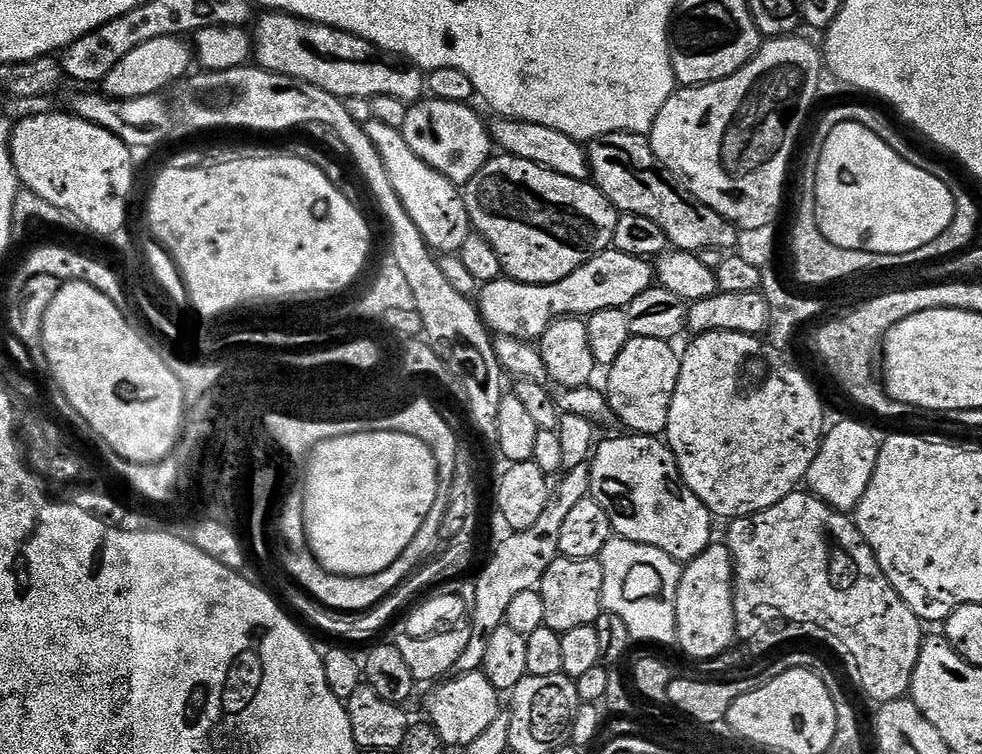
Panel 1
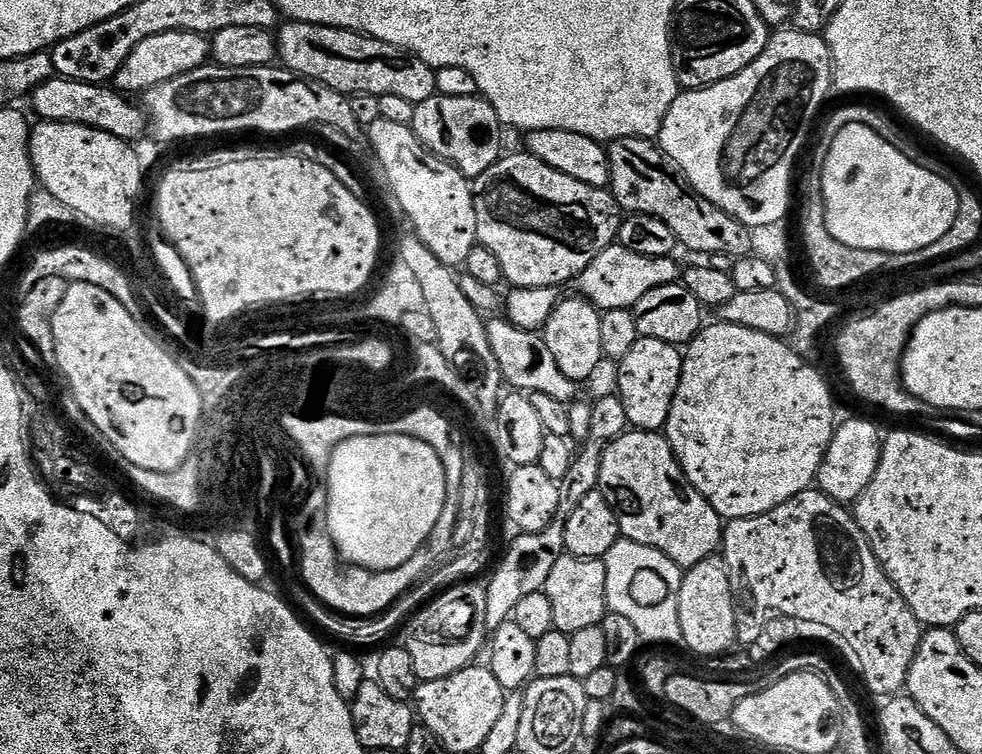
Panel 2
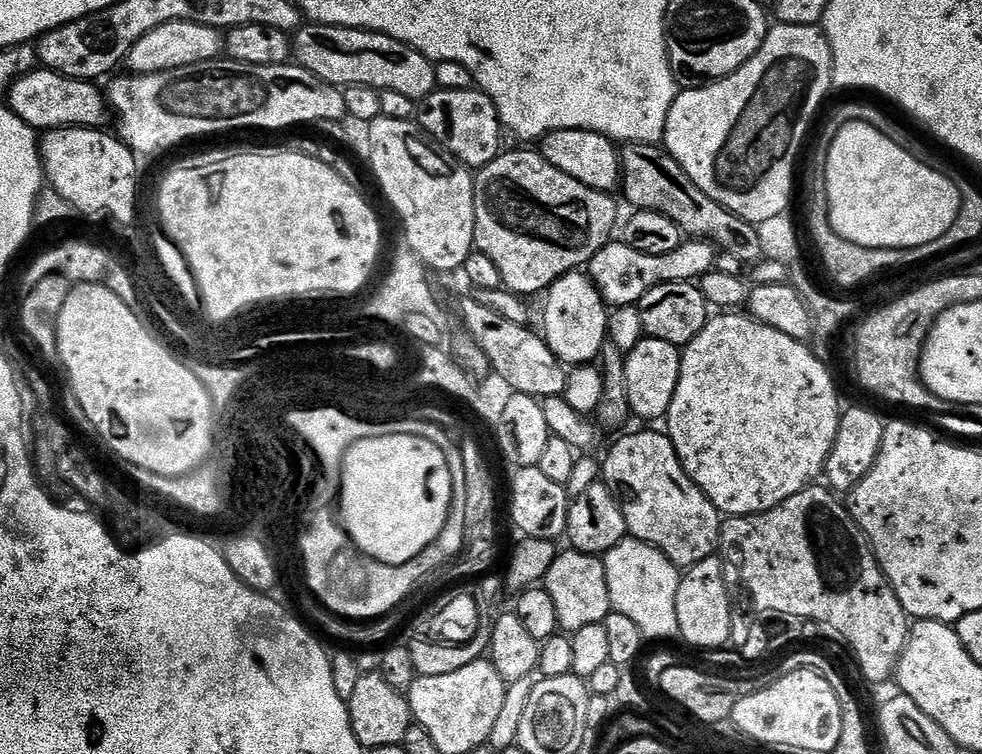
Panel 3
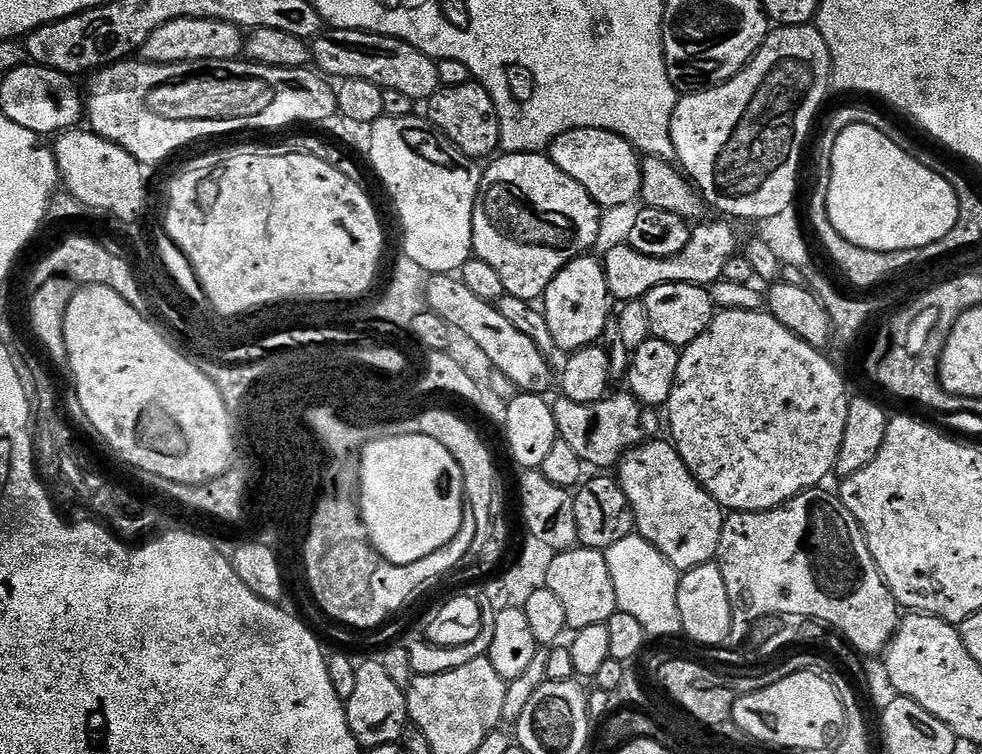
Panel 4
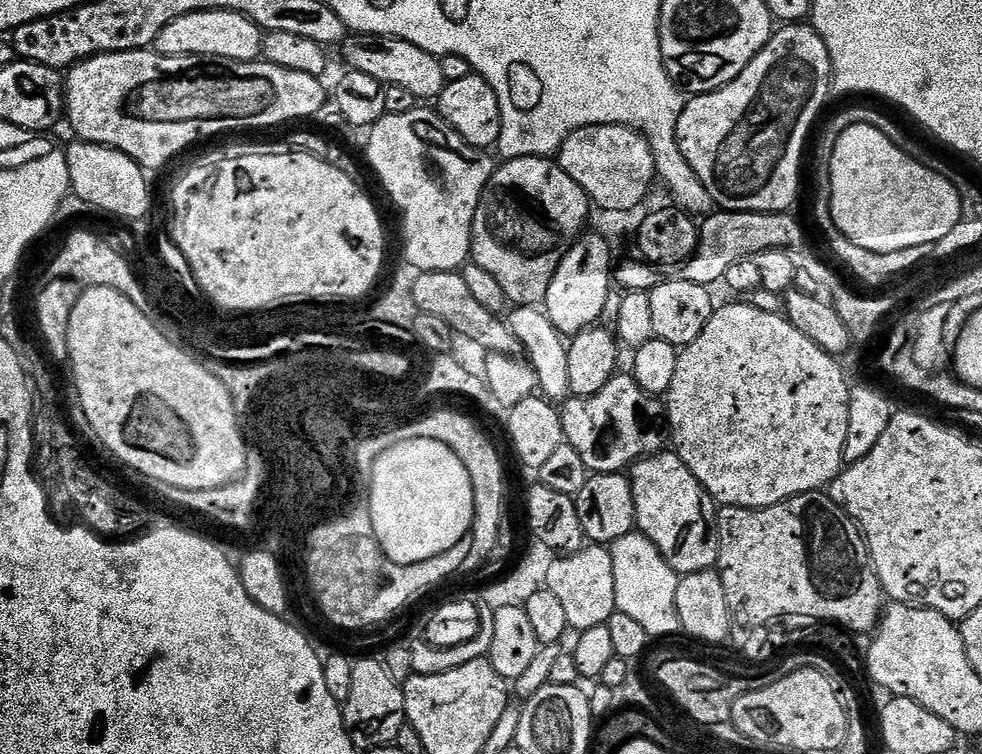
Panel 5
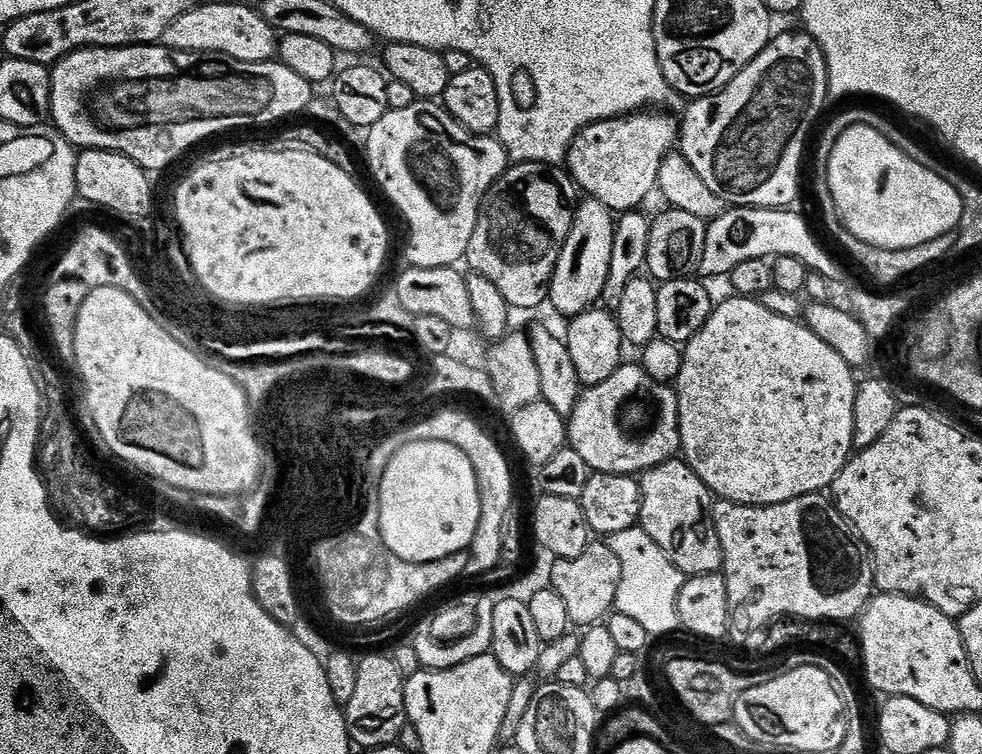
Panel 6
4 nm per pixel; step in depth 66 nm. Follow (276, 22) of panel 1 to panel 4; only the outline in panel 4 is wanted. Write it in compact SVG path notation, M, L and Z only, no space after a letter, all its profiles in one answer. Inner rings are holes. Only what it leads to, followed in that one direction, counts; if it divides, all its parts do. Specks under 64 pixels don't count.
M337 28L317 36L310 47L315 67L325 77L336 76L337 81L362 78L384 90L402 90L402 94L417 102L431 100L442 87L436 61L397 36L378 36L375 32Z

